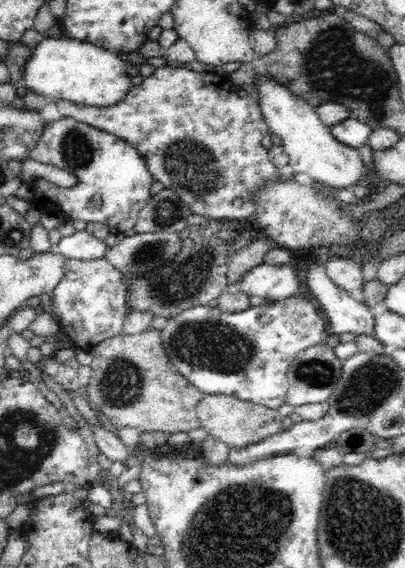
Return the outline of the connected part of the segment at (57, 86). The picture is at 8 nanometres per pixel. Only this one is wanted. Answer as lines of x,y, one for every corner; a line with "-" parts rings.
45,37
32,52
24,67
24,84
19,87
20,91
28,89
47,100
57,98
84,106
112,107
122,102
132,88
128,64
117,53
90,42

